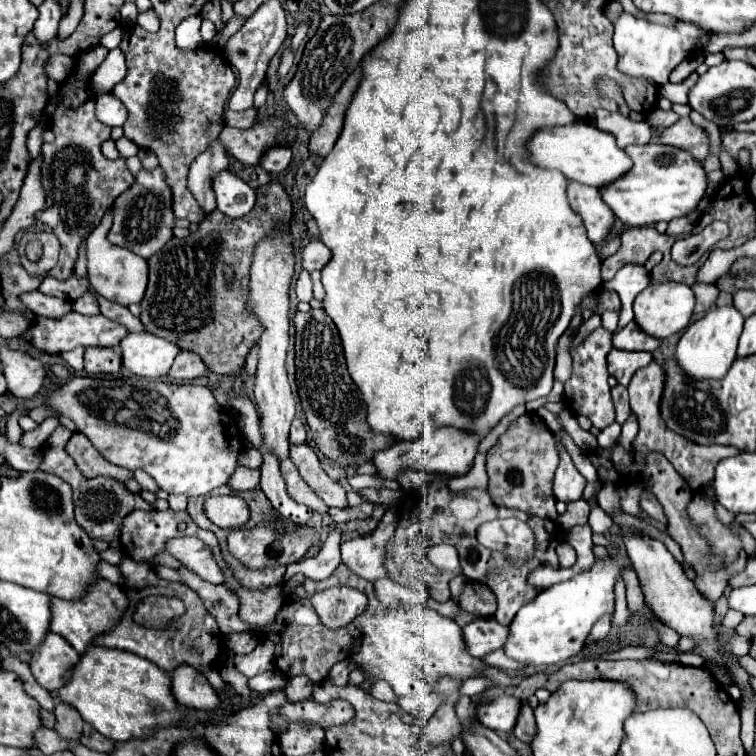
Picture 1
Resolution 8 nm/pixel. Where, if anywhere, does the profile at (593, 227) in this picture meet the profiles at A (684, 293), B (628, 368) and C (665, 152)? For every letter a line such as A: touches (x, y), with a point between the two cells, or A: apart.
A: apart
B: apart
C: touches (606, 203)

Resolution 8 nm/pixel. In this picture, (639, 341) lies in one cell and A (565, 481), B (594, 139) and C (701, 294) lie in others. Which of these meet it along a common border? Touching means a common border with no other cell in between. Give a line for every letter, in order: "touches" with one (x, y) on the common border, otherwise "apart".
A: apart
B: apart
C: apart

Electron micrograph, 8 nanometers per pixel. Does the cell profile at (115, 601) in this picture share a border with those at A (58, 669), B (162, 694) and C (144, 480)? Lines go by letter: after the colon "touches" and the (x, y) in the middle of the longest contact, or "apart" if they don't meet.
A: touches (66, 640)
B: touches (86, 649)
C: apart

